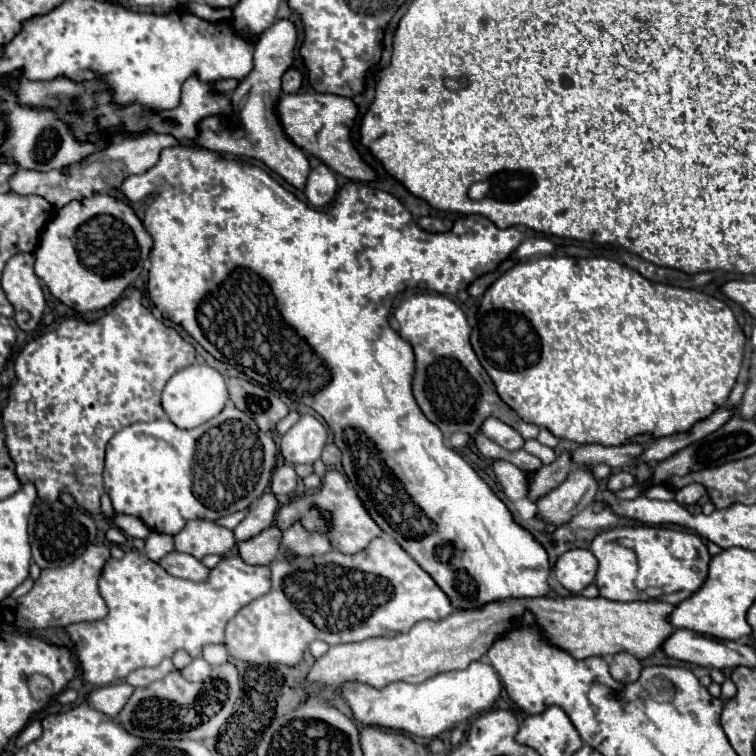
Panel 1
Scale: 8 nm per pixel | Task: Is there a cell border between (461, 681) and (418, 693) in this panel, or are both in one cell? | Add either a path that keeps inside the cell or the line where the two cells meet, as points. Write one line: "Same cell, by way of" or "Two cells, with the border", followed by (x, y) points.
Same cell, by way of (439, 693)

